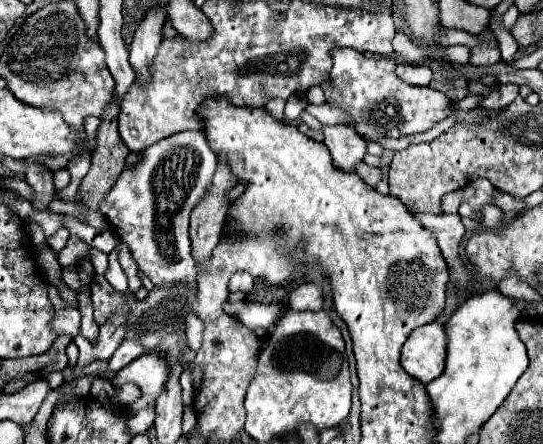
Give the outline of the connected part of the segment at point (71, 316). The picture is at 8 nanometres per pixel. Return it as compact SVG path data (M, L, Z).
M64 308L64 310L56 310L56 316L52 320L54 330L58 334L70 334L76 336L80 332L80 312L74 308Z

